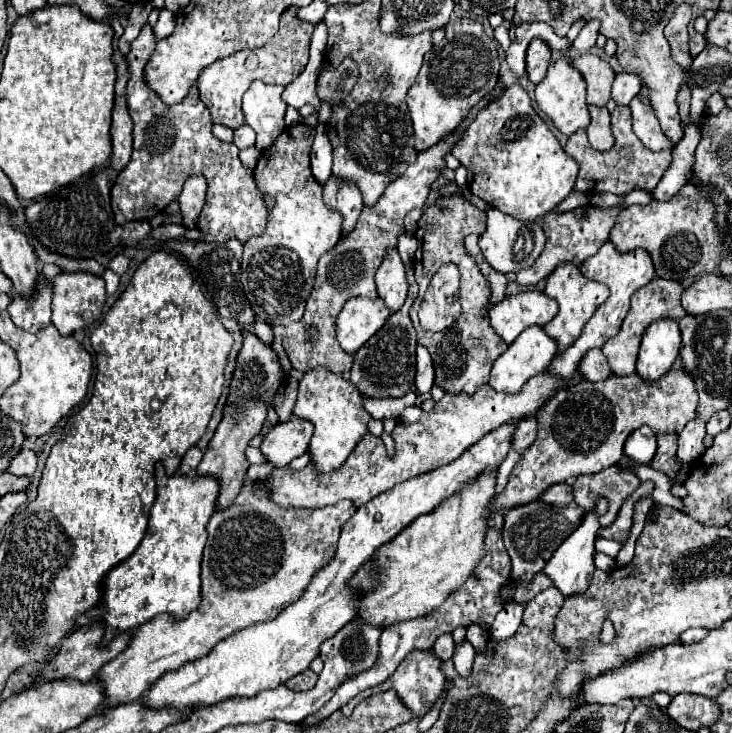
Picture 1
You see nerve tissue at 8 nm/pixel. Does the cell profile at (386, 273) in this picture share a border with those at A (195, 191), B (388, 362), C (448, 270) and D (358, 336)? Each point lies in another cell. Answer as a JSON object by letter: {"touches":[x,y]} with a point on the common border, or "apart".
{"A":"apart","B":{"touches":[407,291]},"C":"apart","D":{"touches":[385,304]}}

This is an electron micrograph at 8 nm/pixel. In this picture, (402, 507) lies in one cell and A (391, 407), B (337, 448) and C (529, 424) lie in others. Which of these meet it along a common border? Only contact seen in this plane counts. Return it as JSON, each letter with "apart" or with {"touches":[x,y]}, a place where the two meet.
{"A":"apart","B":"apart","C":{"touches":[513,434]}}

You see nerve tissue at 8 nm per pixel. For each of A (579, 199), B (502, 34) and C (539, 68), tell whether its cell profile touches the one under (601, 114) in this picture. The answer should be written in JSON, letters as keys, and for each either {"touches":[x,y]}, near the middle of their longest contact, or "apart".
{"A":"apart","B":"apart","C":"apart"}

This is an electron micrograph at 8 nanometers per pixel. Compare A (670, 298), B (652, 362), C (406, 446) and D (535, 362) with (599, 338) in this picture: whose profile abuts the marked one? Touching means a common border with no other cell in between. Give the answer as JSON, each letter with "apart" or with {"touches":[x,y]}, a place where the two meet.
{"A":{"touches":[628,310]},"B":"apart","C":{"touches":[554,377]},"D":{"touches":[550,361]}}

